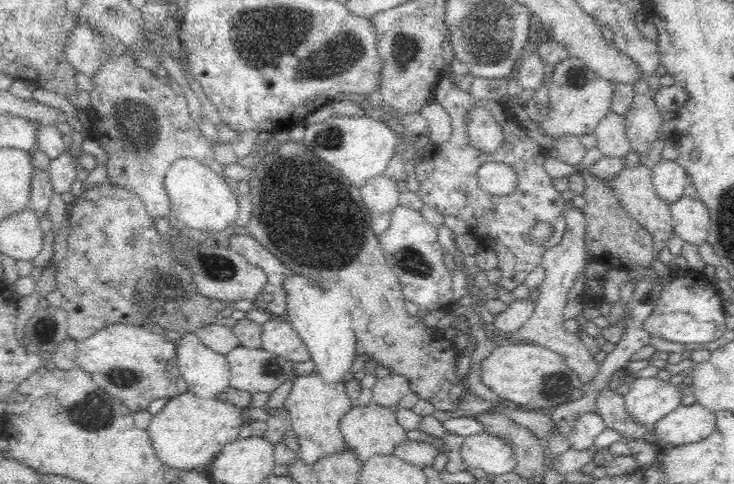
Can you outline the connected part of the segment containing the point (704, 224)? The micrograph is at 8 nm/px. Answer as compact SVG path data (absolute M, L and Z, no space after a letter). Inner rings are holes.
M684 195L670 209L675 236L696 246L707 242L709 211L697 196L689 198Z

